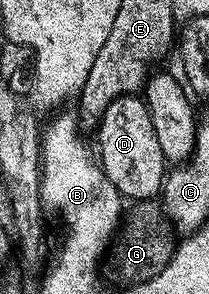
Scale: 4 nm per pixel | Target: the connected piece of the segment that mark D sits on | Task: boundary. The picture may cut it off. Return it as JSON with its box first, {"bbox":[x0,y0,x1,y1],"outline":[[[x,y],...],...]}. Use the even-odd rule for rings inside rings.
{"bbox":[96,94,168,202],"outline":[[[137,94],[116,98],[103,111],[96,133],[101,169],[123,198],[135,202],[157,198],[163,190],[168,162],[162,155],[162,147],[159,146],[147,102]]]}

